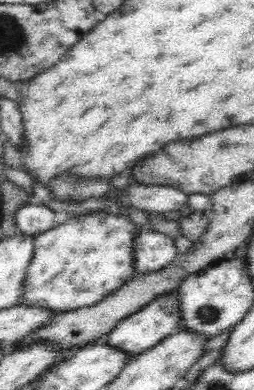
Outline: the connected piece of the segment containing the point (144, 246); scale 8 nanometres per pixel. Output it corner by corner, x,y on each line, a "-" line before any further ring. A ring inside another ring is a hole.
139,230
134,244
134,269
138,273
154,273
165,269
179,257
175,238
156,231

